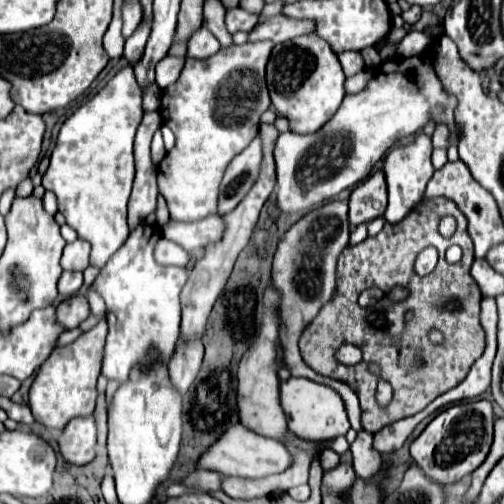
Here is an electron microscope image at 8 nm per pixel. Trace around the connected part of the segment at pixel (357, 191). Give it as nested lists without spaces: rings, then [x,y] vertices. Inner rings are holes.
[[[372,172],[350,194],[350,224],[358,226],[382,216],[386,210],[386,178],[384,172]]]

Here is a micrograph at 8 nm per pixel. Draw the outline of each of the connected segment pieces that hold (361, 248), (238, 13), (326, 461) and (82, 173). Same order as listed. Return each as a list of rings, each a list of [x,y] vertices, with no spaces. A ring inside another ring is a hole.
[[[434,198],[426,200],[418,210],[410,212],[402,222],[398,222],[398,226],[390,226],[386,222],[378,236],[370,236],[356,246],[346,246],[338,256],[336,294],[322,306],[318,318],[314,318],[306,326],[300,338],[302,358],[312,370],[354,386],[362,406],[362,426],[372,434],[396,420],[424,410],[424,406],[428,406],[442,392],[462,382],[470,366],[482,356],[482,350],[486,346],[484,330],[480,326],[482,292],[470,276],[474,250],[466,226],[466,216],[452,200]],[[442,216],[456,218],[456,236],[444,238],[438,232]],[[452,244],[458,244],[464,252],[458,264],[448,264],[444,258],[446,248]],[[426,246],[438,248],[440,260],[430,276],[418,276],[414,270],[414,260]],[[372,286],[380,288],[382,292],[388,292],[394,286],[406,286],[410,290],[410,296],[398,304],[382,298],[374,306],[362,308],[358,304],[358,296],[364,288]],[[408,310],[414,310],[414,320],[404,318]],[[430,328],[436,328],[444,334],[444,342],[440,346],[434,346],[428,340]],[[346,342],[362,348],[362,362],[354,366],[336,362],[334,352]],[[370,364],[378,364],[380,378],[390,382],[394,388],[394,398],[386,408],[380,408],[376,404],[374,394],[378,376],[368,370]]]
[[[242,6],[236,8],[226,8],[226,28],[230,34],[242,30],[242,32],[250,32],[260,20],[260,14],[252,14],[248,10],[244,10]]]
[[[325,449],[320,454],[320,464],[324,471],[336,467],[340,462],[340,456],[330,449]]]
[[[132,66],[122,68],[92,100],[82,104],[60,128],[42,186],[56,194],[66,224],[92,244],[90,264],[102,268],[130,232],[126,204],[134,182],[134,134],[142,120],[142,94]]]

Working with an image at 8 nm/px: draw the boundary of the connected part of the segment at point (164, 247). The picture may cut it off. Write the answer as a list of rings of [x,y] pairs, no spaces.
[[[162,238],[156,246],[156,258],[162,264],[172,264],[172,266],[186,266],[190,262],[190,254],[176,242]]]

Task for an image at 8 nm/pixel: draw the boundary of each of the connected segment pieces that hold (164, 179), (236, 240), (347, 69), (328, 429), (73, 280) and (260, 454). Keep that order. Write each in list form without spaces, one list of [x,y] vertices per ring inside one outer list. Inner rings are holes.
[[[252,42],[242,46],[220,48],[206,60],[186,58],[178,82],[168,86],[162,94],[162,120],[176,136],[176,146],[158,164],[158,188],[170,208],[170,218],[176,222],[198,222],[216,212],[218,186],[230,160],[240,154],[258,134],[258,120],[270,108],[266,90],[266,62],[270,56],[270,42]]]
[[[260,124],[260,140],[262,140],[262,164],[260,164],[260,174],[254,182],[254,186],[250,188],[250,192],[244,196],[244,200],[230,212],[226,214],[226,234],[222,236],[222,242],[216,242],[214,246],[206,246],[204,256],[196,262],[192,274],[190,274],[190,282],[184,286],[180,300],[182,300],[182,342],[192,342],[198,340],[204,334],[208,316],[212,312],[214,302],[218,300],[218,296],[222,294],[234,262],[238,258],[238,254],[244,250],[244,246],[250,242],[250,236],[254,232],[254,226],[258,222],[258,214],[264,206],[264,202],[268,200],[268,196],[274,190],[276,178],[274,178],[274,158],[272,158],[272,150],[274,150],[274,142],[278,138],[278,130],[272,124]]]
[[[342,52],[342,54],[338,54],[338,58],[340,58],[340,62],[342,62],[342,68],[344,68],[344,74],[346,74],[346,76],[354,76],[354,74],[358,74],[360,70],[366,68],[364,58],[362,58],[360,52]]]
[[[288,378],[280,384],[280,404],[288,416],[288,428],[298,434],[298,438],[328,442],[330,438],[346,434],[350,430],[344,402],[340,394],[330,386],[312,382],[308,378]]]
[[[64,272],[58,280],[58,292],[62,296],[72,296],[82,286],[82,272]]]
[[[242,424],[232,426],[232,430],[226,430],[226,434],[222,434],[222,438],[210,446],[210,450],[200,458],[198,468],[210,468],[210,470],[218,470],[222,474],[230,474],[230,476],[240,476],[240,478],[266,478],[272,474],[280,474],[286,472],[292,466],[292,454],[286,450],[284,444],[272,440],[272,438],[264,438],[260,434],[254,434],[252,430],[248,430]]]

